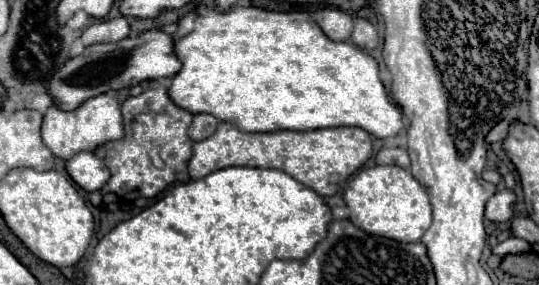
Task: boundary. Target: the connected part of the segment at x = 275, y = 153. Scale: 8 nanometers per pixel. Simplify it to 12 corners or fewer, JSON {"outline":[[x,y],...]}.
{"outline":[[361,127],[245,133],[193,145],[191,179],[283,169],[321,197],[373,153]]}

